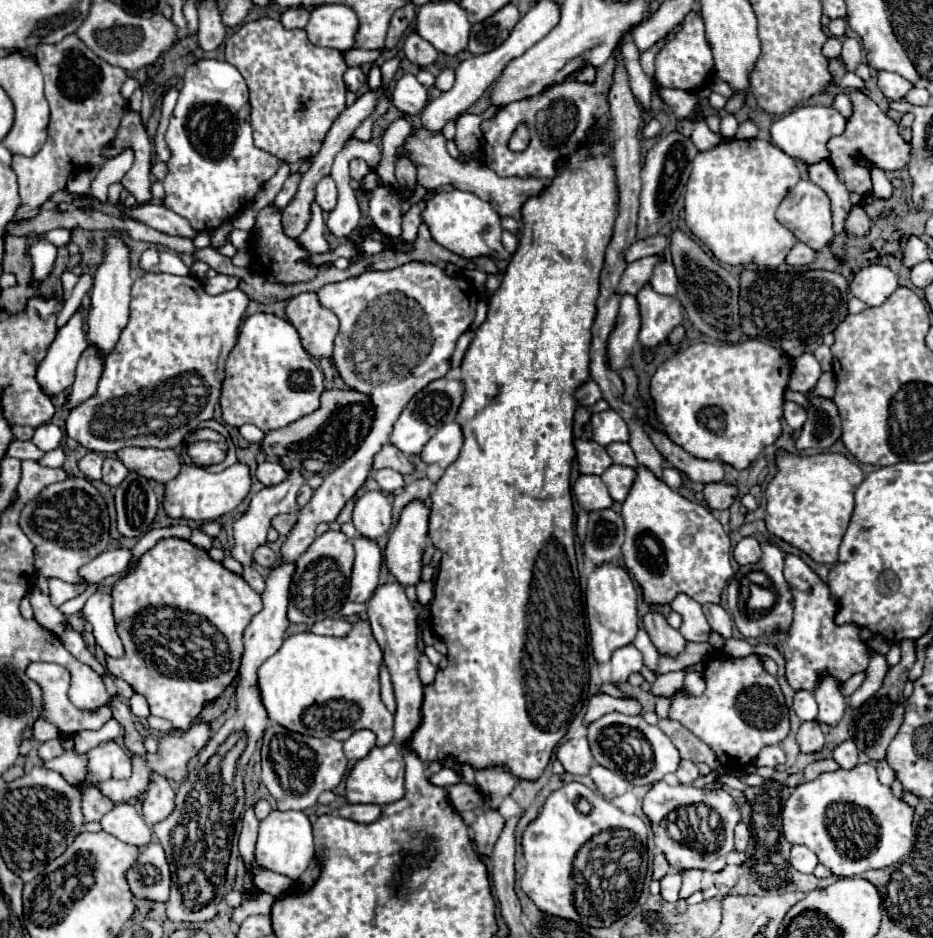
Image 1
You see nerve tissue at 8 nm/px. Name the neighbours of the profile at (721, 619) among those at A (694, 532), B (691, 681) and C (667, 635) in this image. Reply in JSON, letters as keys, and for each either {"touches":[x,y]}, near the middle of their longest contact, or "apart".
{"A":{"touches":[712,604]},"B":"apart","C":"apart"}

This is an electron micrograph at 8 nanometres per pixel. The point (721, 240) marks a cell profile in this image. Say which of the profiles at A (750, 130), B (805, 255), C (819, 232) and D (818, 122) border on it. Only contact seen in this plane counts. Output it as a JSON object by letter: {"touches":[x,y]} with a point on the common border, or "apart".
{"A":{"touches":[744,139]},"B":{"touches":[789,252]},"C":{"touches":[778,207]},"D":{"touches":[785,152]}}

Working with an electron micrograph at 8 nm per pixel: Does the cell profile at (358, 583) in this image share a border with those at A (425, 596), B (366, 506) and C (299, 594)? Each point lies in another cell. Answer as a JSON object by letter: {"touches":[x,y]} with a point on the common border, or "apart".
{"A":"apart","B":{"touches":[367,537]},"C":{"touches":[351,569]}}

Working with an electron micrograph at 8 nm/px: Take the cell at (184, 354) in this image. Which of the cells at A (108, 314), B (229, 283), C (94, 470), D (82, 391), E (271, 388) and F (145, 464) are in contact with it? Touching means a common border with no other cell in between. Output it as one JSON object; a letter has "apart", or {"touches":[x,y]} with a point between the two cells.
{"A":{"touches":[127,319]},"B":{"touches":[215,294]},"C":{"touches":[96,451]},"D":{"touches":[96,388]},"E":{"touches":[226,360]},"F":{"touches":[145,447]}}

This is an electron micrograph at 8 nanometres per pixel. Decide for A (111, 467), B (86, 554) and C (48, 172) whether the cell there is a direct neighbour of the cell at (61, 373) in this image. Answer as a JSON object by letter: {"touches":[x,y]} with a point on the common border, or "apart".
{"A":"apart","B":"apart","C":"apart"}

